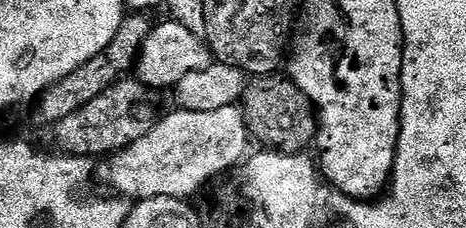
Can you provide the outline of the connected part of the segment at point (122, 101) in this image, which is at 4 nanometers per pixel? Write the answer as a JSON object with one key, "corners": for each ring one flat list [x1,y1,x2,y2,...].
{"corners":[[133,77,120,79,109,90,105,90,102,95,93,99,93,101,89,101,85,107,77,109,75,113,71,113,71,115,52,126,51,133,53,133,56,143,54,146,62,153,92,159,98,159,99,156,105,154,105,156,108,156,123,150,127,146,131,146,142,136,147,135,158,120,159,113,151,106,151,96,153,96,152,90,138,79]]}

